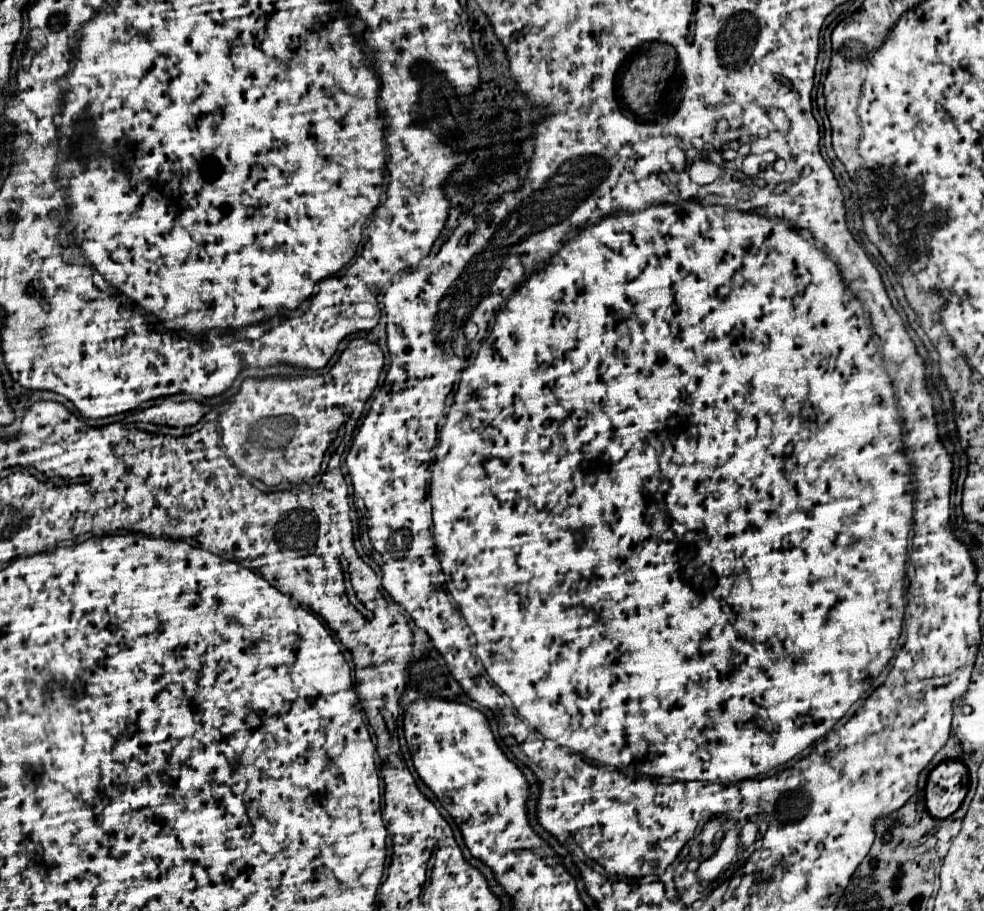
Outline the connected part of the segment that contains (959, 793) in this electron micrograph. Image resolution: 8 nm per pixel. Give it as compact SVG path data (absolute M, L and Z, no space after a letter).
M942 761L928 777L926 807L936 819L958 811L968 793L968 769L962 761Z

